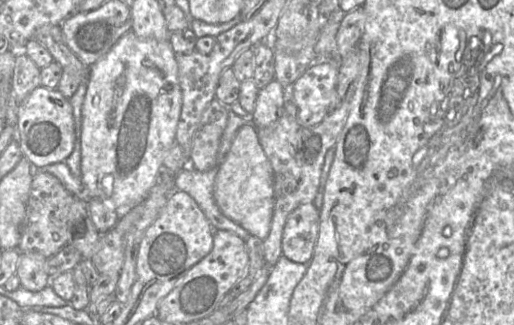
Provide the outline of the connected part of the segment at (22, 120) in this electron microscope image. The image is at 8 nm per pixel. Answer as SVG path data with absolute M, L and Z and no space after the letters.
M43 86L34 89L17 108L17 139L23 156L36 168L64 163L75 146L75 122L69 99L57 89Z

